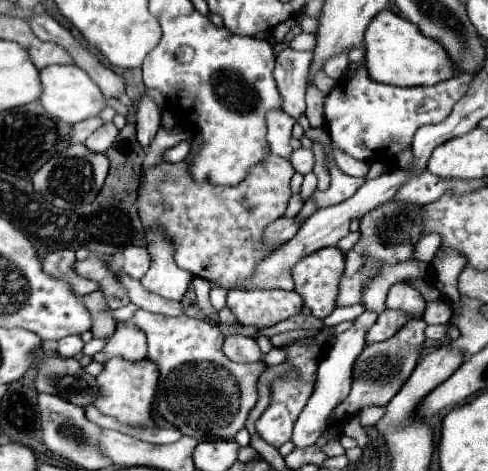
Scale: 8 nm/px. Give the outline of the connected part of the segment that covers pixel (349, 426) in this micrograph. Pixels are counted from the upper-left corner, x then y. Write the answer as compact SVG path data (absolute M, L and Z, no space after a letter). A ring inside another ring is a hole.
M350 416L346 422L344 422L344 434L346 436L350 436L350 438L354 438L356 440L356 444L360 446L360 448L364 448L368 442L370 442L370 438L362 432L362 424L360 424L360 416Z

